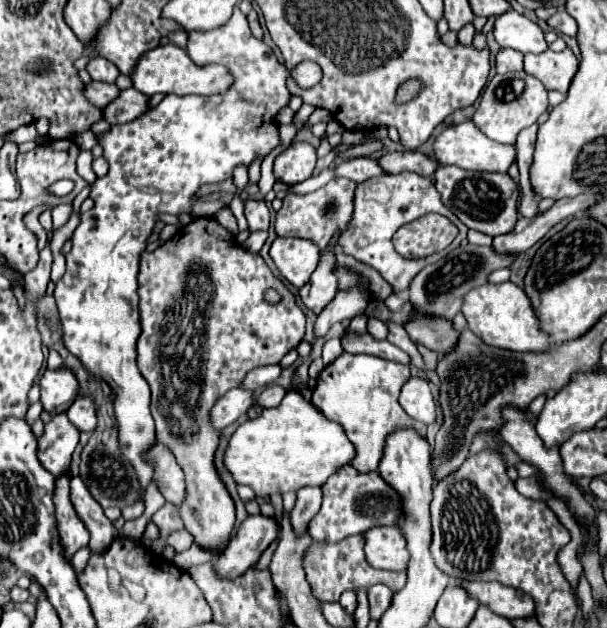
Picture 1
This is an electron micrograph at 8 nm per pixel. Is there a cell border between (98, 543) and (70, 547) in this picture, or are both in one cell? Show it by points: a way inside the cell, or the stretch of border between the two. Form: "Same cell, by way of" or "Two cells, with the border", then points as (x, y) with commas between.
Two cells, with the border (70, 477), (69, 487), (72, 504), (76, 509), (78, 518), (82, 520), (86, 530), (89, 532), (87, 547)

